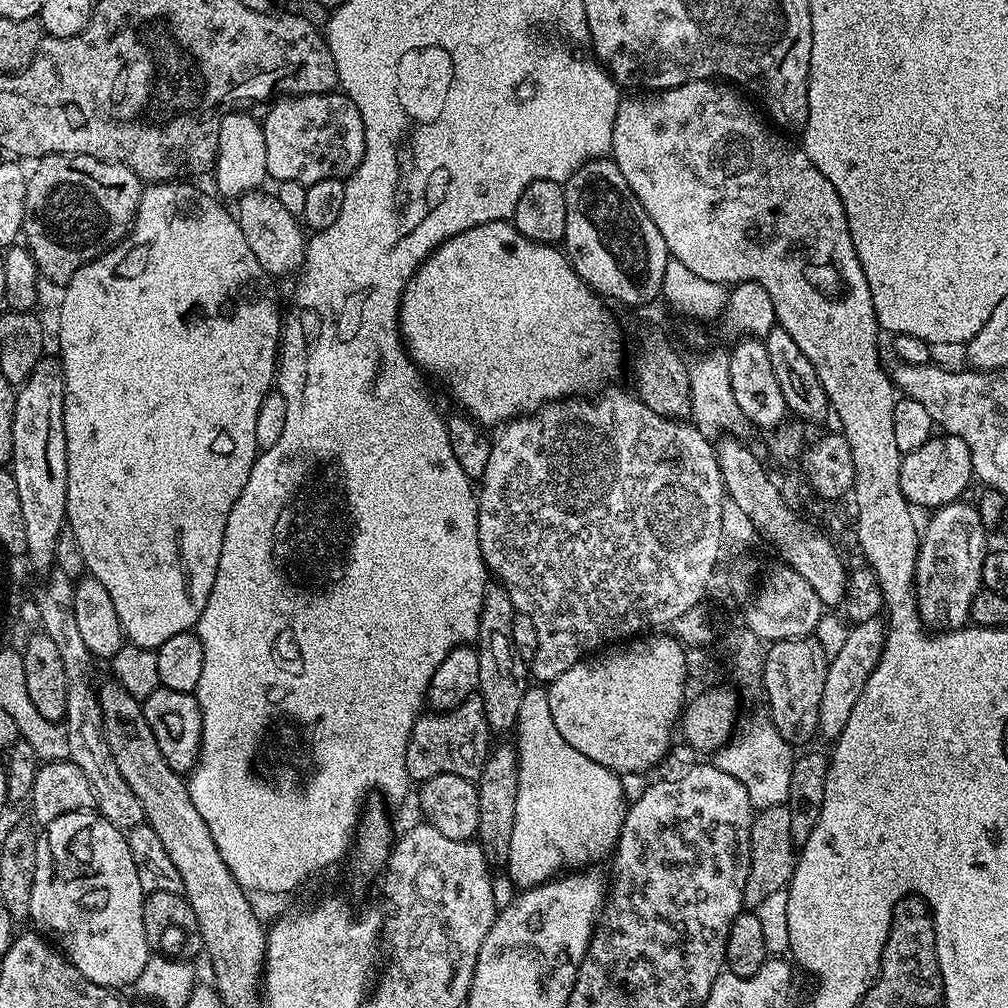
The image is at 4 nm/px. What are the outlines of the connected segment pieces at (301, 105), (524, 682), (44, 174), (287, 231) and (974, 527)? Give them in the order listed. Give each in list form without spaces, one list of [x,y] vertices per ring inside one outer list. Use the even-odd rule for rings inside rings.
[[[333,90],[306,94],[305,96],[283,97],[265,116],[262,116],[266,138],[266,170],[273,181],[302,182],[305,186],[322,182],[326,178],[339,180],[355,172],[364,161],[364,123],[358,106],[343,91]]]
[[[492,582],[484,589],[484,609],[480,615],[480,635],[478,640],[478,695],[488,723],[489,733],[511,733],[516,726],[518,710],[522,710],[524,695],[530,691],[530,668],[512,645],[512,618],[514,609],[510,598]]]
[[[53,154],[37,164],[28,178],[22,236],[39,275],[67,285],[83,264],[127,236],[136,219],[142,181],[126,166],[89,156]]]
[[[251,190],[239,197],[240,205],[234,208],[234,215],[240,222],[240,229],[246,238],[246,246],[254,250],[254,258],[273,278],[284,276],[287,272],[295,273],[304,263],[304,249],[306,247],[305,233],[300,233],[302,224],[297,217],[290,214],[278,202],[278,198],[271,191]]]
[[[953,502],[935,509],[931,513],[932,521],[922,528],[920,549],[916,555],[914,591],[919,622],[928,630],[965,627],[972,614],[974,598],[982,590],[986,528],[981,523],[978,508],[971,503],[962,503]]]

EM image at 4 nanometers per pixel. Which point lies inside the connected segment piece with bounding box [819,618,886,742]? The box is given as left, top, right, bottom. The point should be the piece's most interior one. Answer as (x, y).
(848, 671)

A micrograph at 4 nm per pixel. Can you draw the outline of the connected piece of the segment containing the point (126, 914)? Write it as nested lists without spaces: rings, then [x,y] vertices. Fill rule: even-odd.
[[[96,810],[62,814],[46,825],[46,832],[48,844],[40,842],[36,845],[36,869],[28,911],[31,923],[36,923],[35,927],[41,933],[53,932],[59,951],[86,974],[90,982],[113,990],[121,990],[127,984],[128,987],[135,985],[146,966],[150,949],[146,942],[146,926],[142,926],[146,894],[142,882],[138,882],[134,858],[130,858],[127,835]]]

